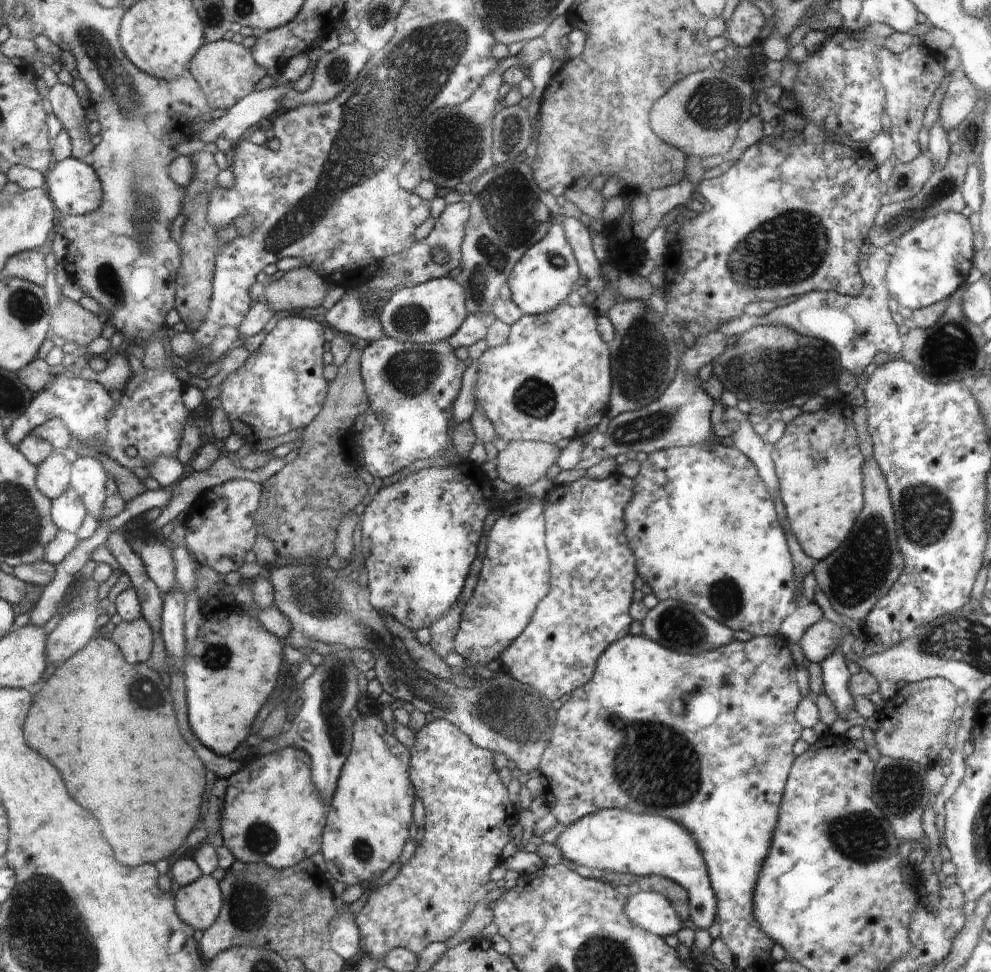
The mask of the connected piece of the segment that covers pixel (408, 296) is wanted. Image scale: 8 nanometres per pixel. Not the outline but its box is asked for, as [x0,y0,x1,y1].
[378,277,467,344]

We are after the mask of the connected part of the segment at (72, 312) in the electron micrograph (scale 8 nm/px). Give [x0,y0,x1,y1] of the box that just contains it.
[53,297,104,348]

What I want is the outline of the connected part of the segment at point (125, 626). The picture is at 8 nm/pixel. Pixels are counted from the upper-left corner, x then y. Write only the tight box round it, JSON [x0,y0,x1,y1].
[112,617,156,664]

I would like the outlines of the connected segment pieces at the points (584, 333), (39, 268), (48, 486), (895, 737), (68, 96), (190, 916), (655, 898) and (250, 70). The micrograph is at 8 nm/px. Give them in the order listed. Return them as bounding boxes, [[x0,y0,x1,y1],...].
[[475,303,611,445],[2,251,48,286],[39,451,74,501],[875,677,956,768],[49,82,95,159],[176,875,223,934],[624,891,685,936],[190,38,268,110]]

